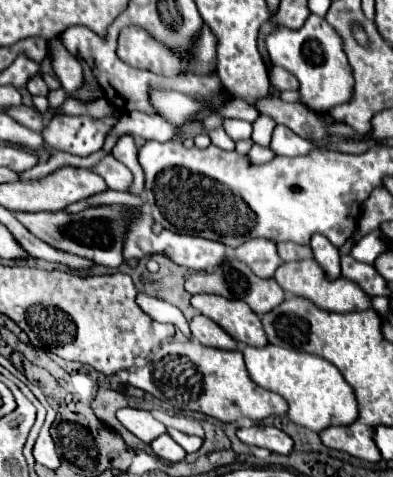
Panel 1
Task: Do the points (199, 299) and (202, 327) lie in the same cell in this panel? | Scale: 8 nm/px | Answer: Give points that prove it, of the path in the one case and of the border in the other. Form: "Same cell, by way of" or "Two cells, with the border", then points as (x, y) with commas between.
Two cells, with the border (201, 315), (211, 318), (211, 321), (219, 324), (219, 327), (222, 327), (229, 335), (232, 335), (232, 338), (235, 338), (239, 343)

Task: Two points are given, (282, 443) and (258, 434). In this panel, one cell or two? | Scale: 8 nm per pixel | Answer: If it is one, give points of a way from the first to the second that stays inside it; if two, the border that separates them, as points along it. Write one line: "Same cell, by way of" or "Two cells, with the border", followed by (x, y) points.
Same cell, by way of (270, 438)

